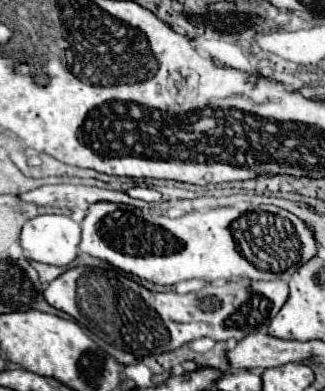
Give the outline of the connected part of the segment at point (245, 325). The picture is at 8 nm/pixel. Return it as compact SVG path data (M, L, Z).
M102 265L72 267L48 283L44 299L106 343L136 357L168 353L200 337L210 337L214 341L242 339L260 325L268 325L288 301L288 283L280 279L232 279L228 283L224 283L224 279L212 282L185 279L167 287L175 290L166 291L168 293L148 291L112 265L104 265L104 269Z

